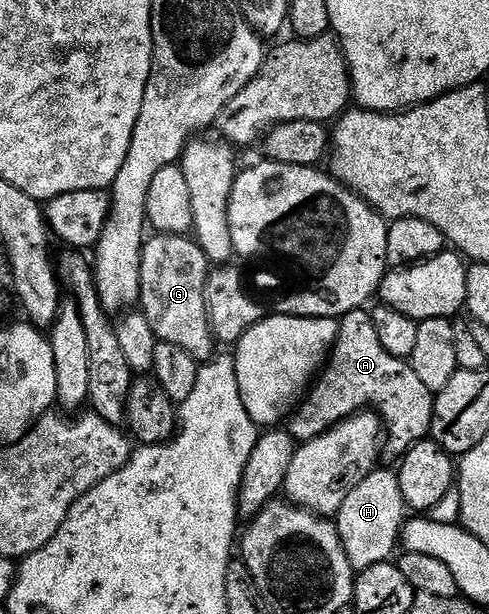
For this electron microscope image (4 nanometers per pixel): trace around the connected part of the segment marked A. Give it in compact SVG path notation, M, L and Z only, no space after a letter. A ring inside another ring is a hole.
M362 308L340 319L337 342L329 351L329 357L319 377L312 383L307 396L301 399L296 409L289 415L287 431L295 443L309 442L330 430L332 426L338 426L344 418L370 410L380 418L384 433L387 435L383 442L384 453L404 456L416 442L424 442L430 437L433 428L434 397L434 391L429 390L419 380L419 376L415 376L412 365L406 359L391 356L391 352L383 349L383 344L379 344L379 336L375 333L372 313Z

